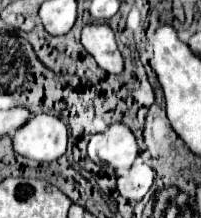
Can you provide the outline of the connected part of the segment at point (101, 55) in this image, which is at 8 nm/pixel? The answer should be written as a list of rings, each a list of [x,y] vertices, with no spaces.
[[[105,23],[85,25],[81,33],[81,43],[93,55],[93,59],[101,69],[113,75],[123,73],[123,57],[117,49],[115,35],[109,25]]]

